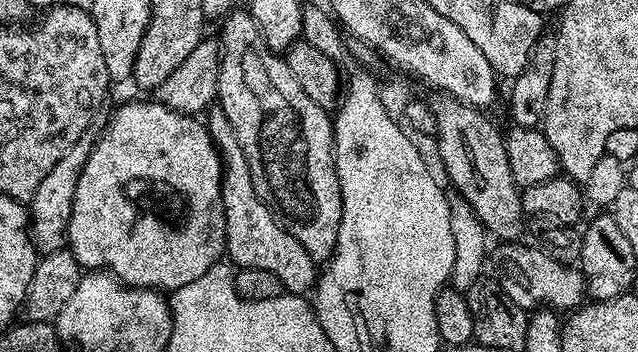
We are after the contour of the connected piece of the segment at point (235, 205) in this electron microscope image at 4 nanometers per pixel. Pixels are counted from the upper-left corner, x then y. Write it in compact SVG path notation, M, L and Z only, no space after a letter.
M221 109L208 110L205 126L223 161L223 208L227 230L225 251L230 262L239 269L265 269L265 273L273 273L273 277L282 281L290 294L306 296L317 282L316 260L301 249L301 241L286 231L276 212L269 210L261 197L257 197L257 189L253 189L253 177L249 173L249 161L245 161L245 153L237 141L237 133L233 133L233 125L229 125L229 117L225 117Z

